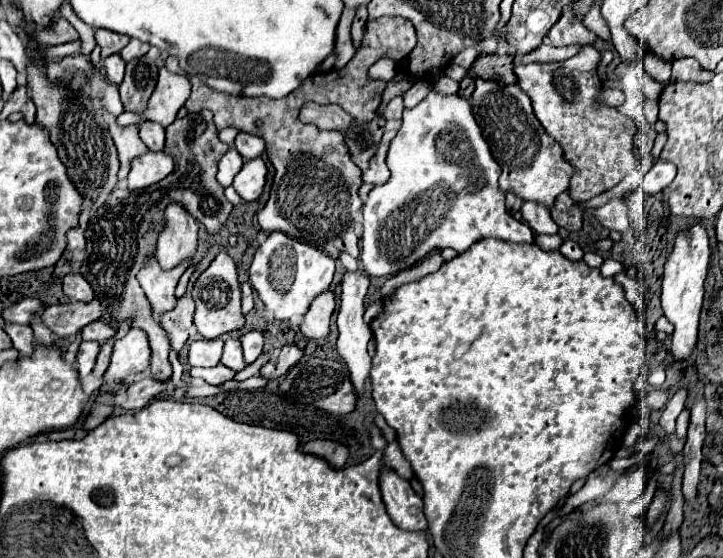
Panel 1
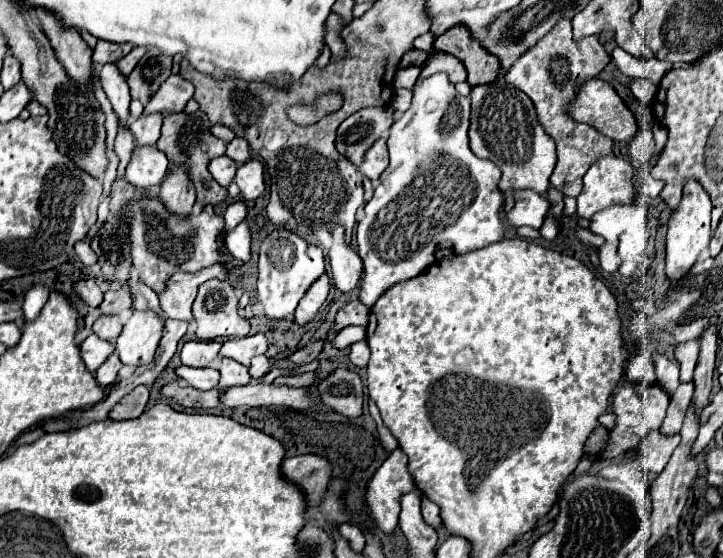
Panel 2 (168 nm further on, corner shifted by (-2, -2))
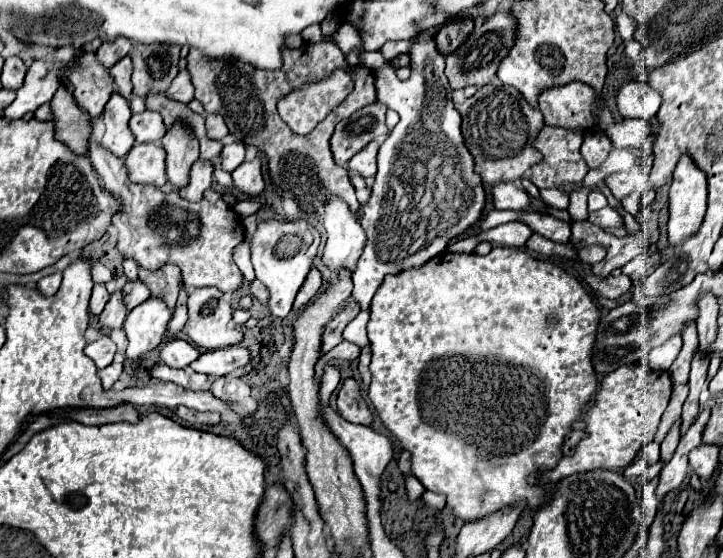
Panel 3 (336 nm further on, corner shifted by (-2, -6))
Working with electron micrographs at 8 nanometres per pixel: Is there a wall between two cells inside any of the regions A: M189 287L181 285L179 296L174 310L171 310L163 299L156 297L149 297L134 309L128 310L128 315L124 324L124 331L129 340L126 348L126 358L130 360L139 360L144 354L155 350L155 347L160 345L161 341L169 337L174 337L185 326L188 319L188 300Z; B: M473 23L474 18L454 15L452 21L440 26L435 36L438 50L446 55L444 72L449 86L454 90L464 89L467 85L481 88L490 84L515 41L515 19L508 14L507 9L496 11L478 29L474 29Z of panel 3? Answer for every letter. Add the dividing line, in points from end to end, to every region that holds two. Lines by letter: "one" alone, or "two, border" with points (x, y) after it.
A: two, border (174, 310), (167, 326), (167, 335)
B: two, border (474, 29), (457, 48), (446, 55)

